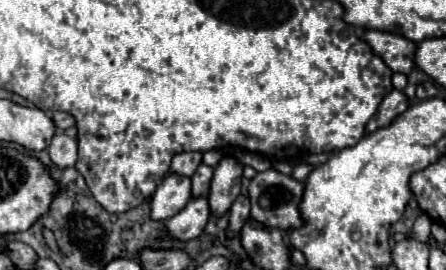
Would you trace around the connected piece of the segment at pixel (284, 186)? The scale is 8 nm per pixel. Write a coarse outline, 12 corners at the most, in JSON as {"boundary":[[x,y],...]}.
{"boundary":[[274,169],[248,187],[252,219],[300,227],[304,185]]}

